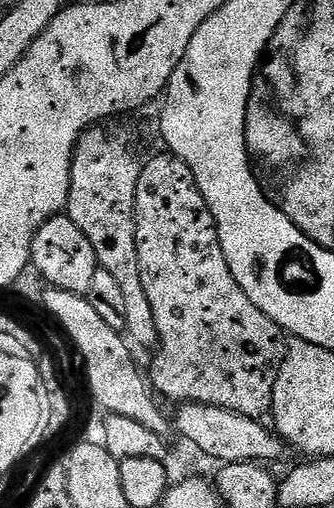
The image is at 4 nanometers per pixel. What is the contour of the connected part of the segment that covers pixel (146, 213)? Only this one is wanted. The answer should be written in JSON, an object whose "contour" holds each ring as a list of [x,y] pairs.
{"contour":[[[164,154],[155,156],[150,163],[146,162],[142,166],[139,173],[139,185],[135,189],[135,209],[133,210],[135,241],[139,249],[139,273],[143,277],[143,293],[147,293],[147,301],[151,301],[151,313],[155,313],[155,325],[159,340],[155,347],[157,356],[154,357],[149,371],[147,370],[148,382],[160,398],[162,395],[165,399],[174,399],[174,404],[177,405],[206,403],[246,415],[252,419],[261,419],[270,414],[273,405],[273,390],[281,363],[285,359],[287,336],[279,325],[275,325],[275,321],[271,321],[271,317],[267,317],[267,313],[263,313],[263,309],[259,309],[259,305],[255,305],[255,301],[251,301],[251,297],[247,297],[247,293],[243,293],[243,289],[239,289],[239,285],[231,273],[231,265],[227,265],[227,257],[223,257],[223,249],[217,236],[217,226],[213,220],[213,214],[203,201],[203,193],[199,193],[199,189],[195,185],[195,177],[191,173],[191,169],[187,169],[185,162],[177,158],[176,155]]]}

